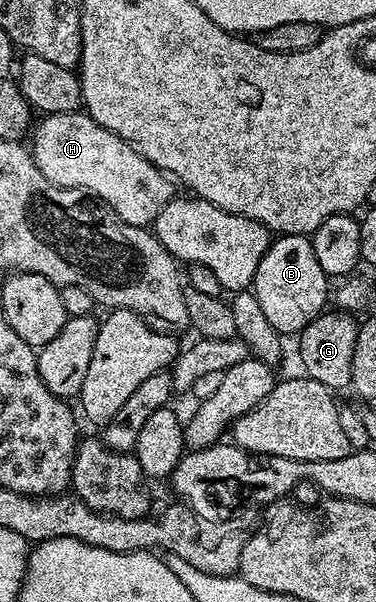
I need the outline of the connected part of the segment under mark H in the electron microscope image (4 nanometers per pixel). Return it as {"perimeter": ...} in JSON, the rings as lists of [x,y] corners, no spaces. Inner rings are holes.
{"perimeter":[[[85,111],[46,114],[41,119],[39,124],[37,121],[32,132],[32,137],[34,136],[32,151],[36,166],[40,166],[40,174],[44,174],[48,182],[56,186],[80,188],[84,192],[89,192],[91,196],[112,209],[121,220],[137,228],[153,225],[156,214],[164,210],[169,200],[175,199],[176,184],[171,177],[152,162],[148,162],[148,158],[144,158],[131,144],[124,142],[124,138],[112,134],[112,130],[104,130],[104,126],[97,124],[91,116],[86,115]]]}

